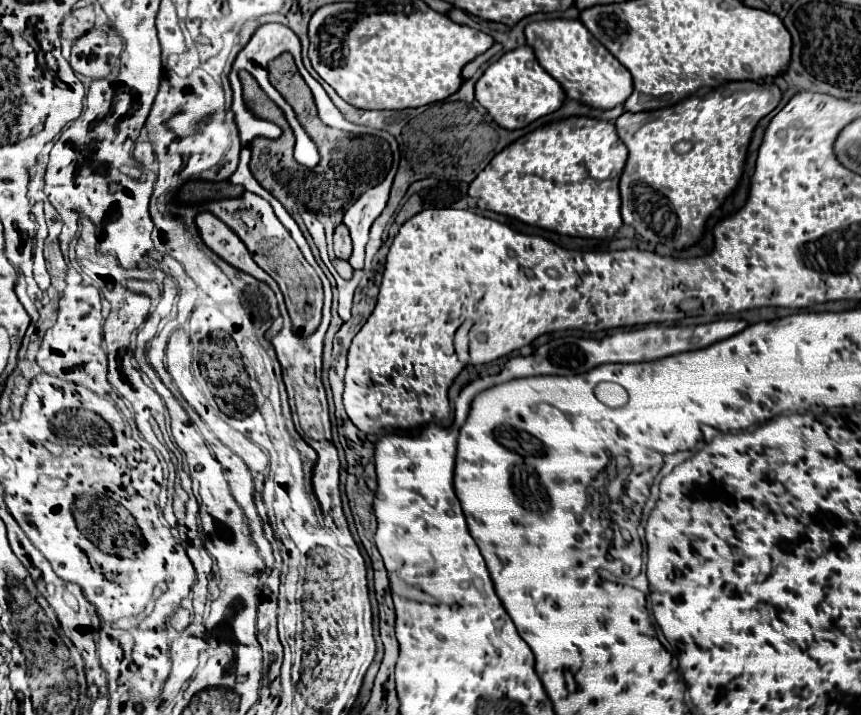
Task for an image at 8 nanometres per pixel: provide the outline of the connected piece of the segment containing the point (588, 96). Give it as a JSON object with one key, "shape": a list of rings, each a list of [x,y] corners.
{"shape":[[[545,19],[531,21],[525,27],[527,45],[535,51],[539,65],[555,77],[569,99],[587,103],[597,109],[623,105],[633,91],[631,73],[623,67],[605,45],[601,45],[579,19]]]}

